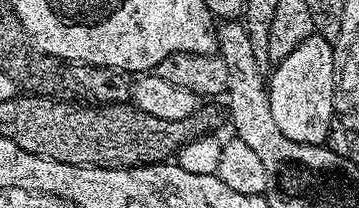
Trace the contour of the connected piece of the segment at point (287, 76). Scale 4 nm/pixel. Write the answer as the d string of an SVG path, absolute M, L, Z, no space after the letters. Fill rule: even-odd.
M313 34L298 46L298 50L286 54L286 58L271 69L273 72L272 76L270 72L268 84L270 110L274 114L274 122L278 122L278 130L294 142L324 144L334 127L336 71L333 47L333 41Z

